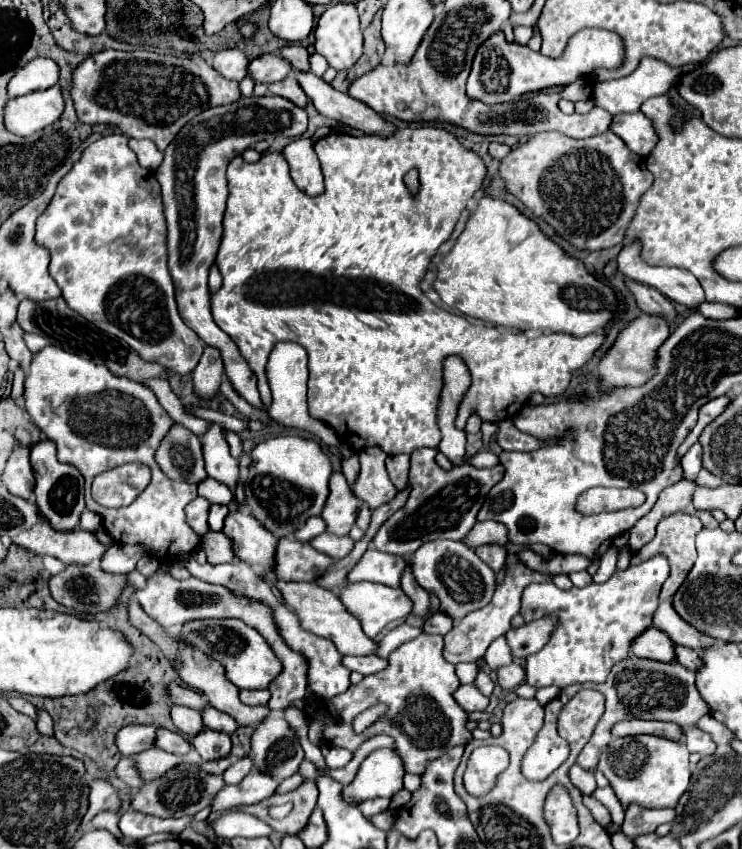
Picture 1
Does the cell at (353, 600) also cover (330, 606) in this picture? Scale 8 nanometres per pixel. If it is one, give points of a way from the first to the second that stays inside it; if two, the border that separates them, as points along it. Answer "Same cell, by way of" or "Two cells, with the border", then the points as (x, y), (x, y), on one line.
Two cells, with the border (337, 592), (338, 598), (344, 604), (347, 613), (352, 614), (359, 621), (363, 633), (367, 634), (368, 638), (377, 640)

